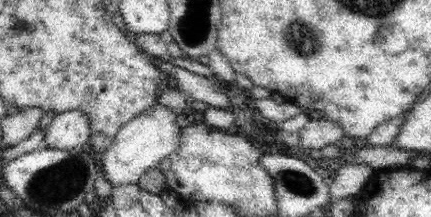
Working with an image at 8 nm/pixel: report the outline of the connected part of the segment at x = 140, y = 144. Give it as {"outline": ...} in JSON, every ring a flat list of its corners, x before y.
{"outline":[[158,103,122,126,112,145,108,146,99,159,104,178,112,188,137,185,148,169,157,167,159,162,178,147,181,128,176,117,168,107]]}

